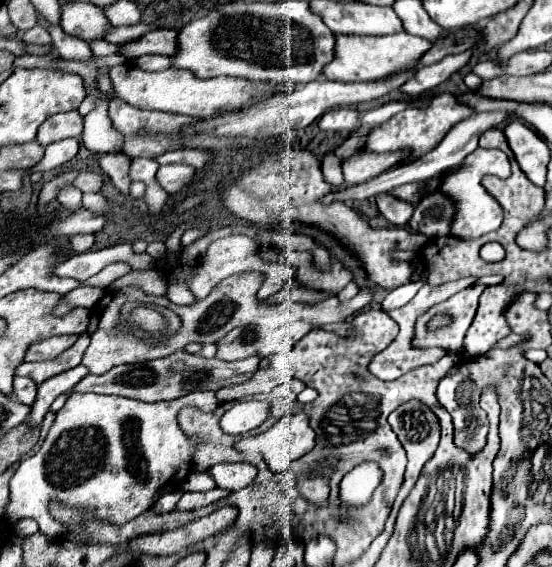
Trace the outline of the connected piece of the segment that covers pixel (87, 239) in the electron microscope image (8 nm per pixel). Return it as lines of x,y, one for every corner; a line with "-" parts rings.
81,233
81,235
73,235
69,237
71,241
71,247
75,253
83,253
83,251
89,251
91,245
93,245
93,235
91,233

